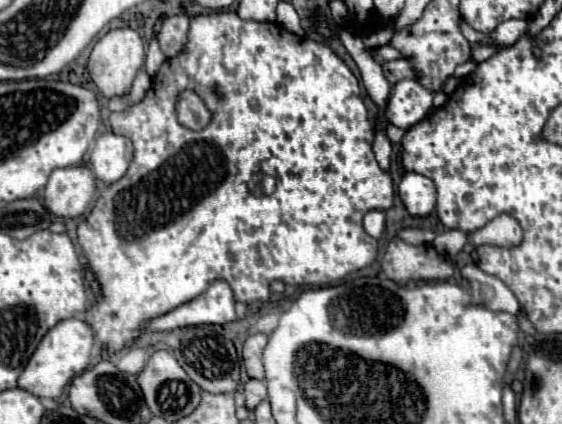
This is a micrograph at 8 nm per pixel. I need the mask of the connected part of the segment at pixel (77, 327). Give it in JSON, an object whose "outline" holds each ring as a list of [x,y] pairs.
{"outline":[[[70,317],[56,323],[56,327],[52,327],[52,331],[48,331],[48,335],[44,335],[44,339],[38,343],[32,359],[18,379],[18,387],[22,387],[24,391],[32,391],[32,395],[36,397],[58,399],[70,379],[74,375],[80,375],[90,363],[90,351],[94,343],[96,339],[92,329],[80,317]]]}

